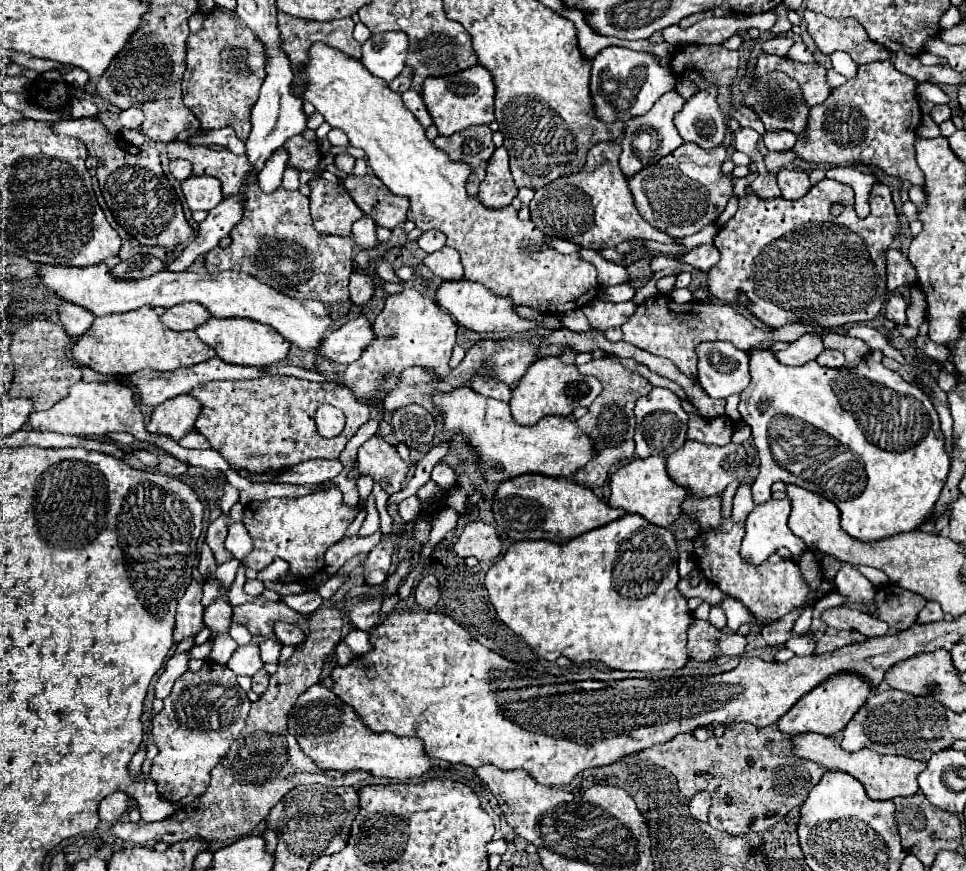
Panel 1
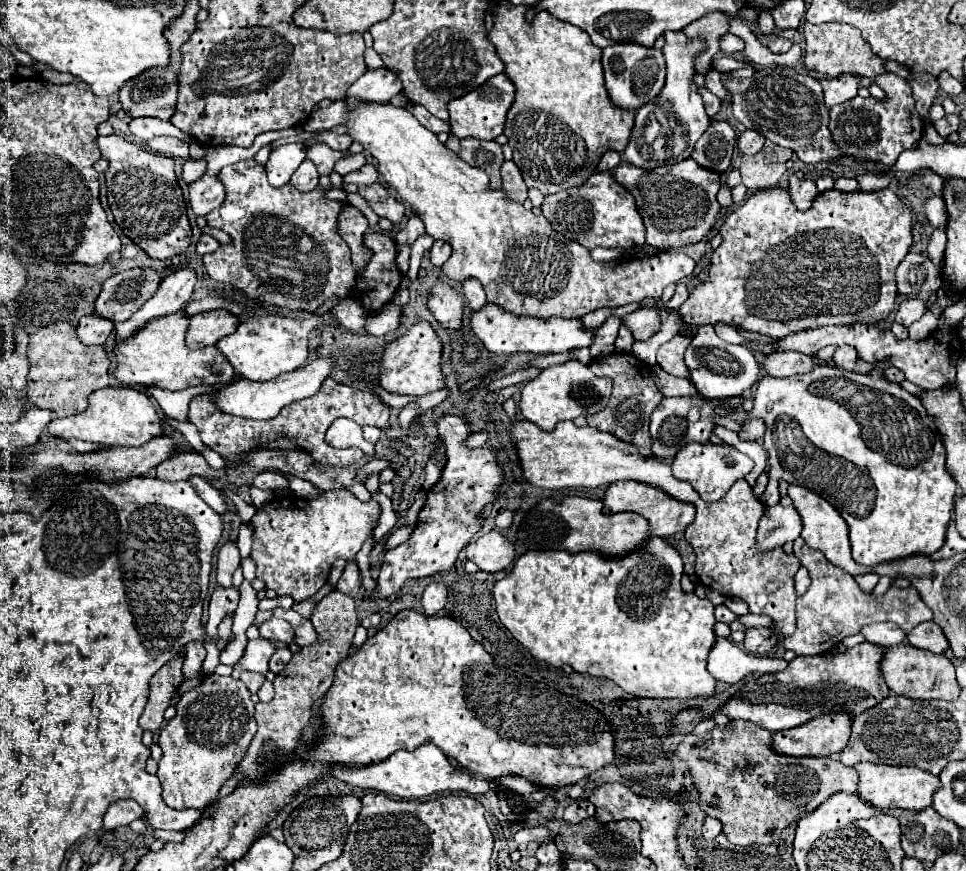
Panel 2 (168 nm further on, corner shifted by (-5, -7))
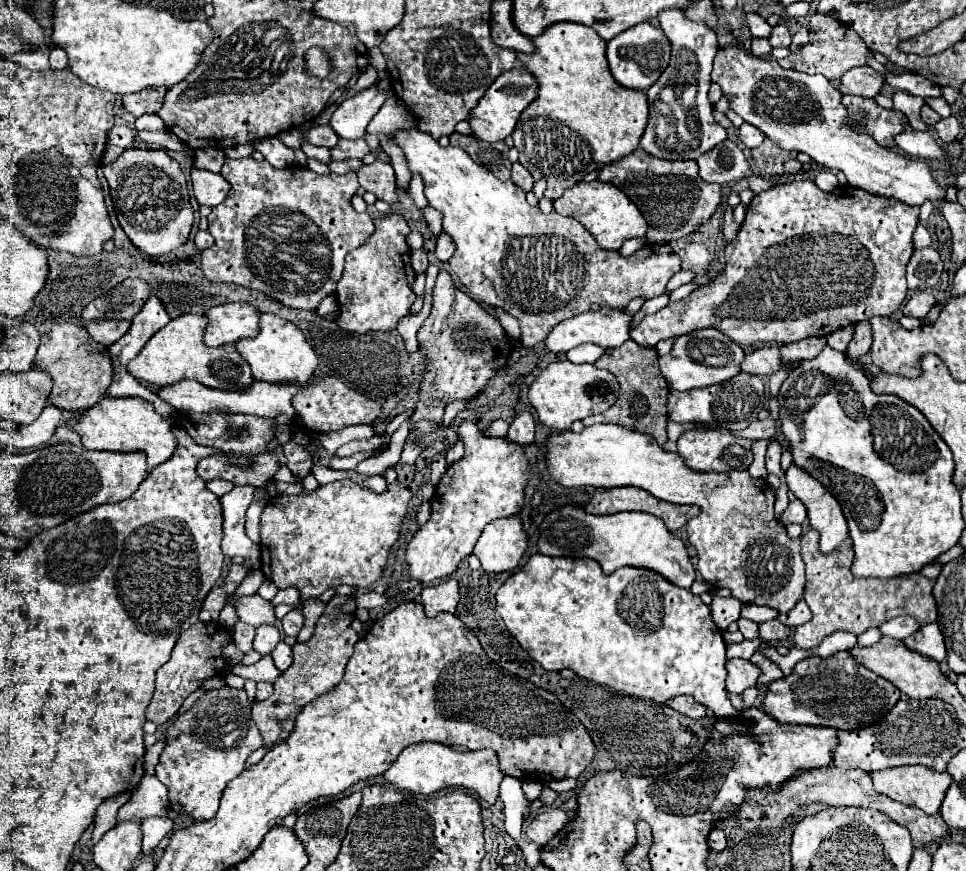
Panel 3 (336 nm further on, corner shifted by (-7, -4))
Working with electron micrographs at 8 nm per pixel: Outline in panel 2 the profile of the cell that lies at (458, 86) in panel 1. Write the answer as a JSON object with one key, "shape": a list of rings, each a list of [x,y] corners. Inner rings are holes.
{"shape":[[[501,72],[487,80],[485,86],[479,86],[477,90],[469,92],[467,96],[453,100],[449,104],[449,114],[451,114],[451,132],[457,138],[479,138],[479,140],[495,140],[499,134],[503,134],[505,128],[505,118],[515,100],[515,86],[513,82]]]}

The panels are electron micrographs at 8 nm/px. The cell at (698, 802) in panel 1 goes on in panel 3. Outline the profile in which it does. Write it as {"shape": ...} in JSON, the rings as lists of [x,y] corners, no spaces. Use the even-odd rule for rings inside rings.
{"shape":[[[715,827],[711,833],[709,833],[709,847],[713,849],[713,851],[721,851],[721,849],[725,849],[725,845],[727,845],[727,841],[725,841],[725,833],[719,829],[719,827]]]}

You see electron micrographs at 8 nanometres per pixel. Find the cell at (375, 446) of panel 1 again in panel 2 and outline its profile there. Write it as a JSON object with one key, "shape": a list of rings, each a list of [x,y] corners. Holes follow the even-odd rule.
{"shape":[[[347,418],[335,420],[335,424],[331,424],[331,428],[327,430],[325,440],[327,440],[327,444],[331,444],[333,448],[357,446],[357,448],[361,448],[361,450],[367,452],[367,454],[373,454],[373,452],[375,452],[375,446],[363,440],[361,428],[359,428],[353,420],[347,420]]]}

